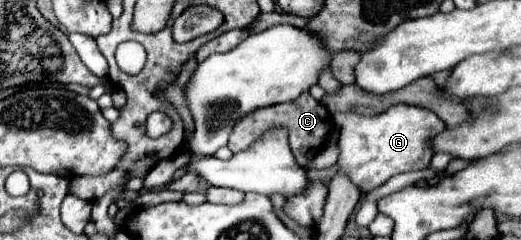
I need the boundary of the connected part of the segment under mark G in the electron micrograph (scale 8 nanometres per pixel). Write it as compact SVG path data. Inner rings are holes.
M403 103L389 107L377 117L357 117L355 113L337 113L335 125L339 125L341 129L339 171L347 173L351 181L359 185L361 191L365 193L383 185L397 173L419 171L429 167L431 157L435 153L429 147L429 141L447 129L445 123L431 109Z

